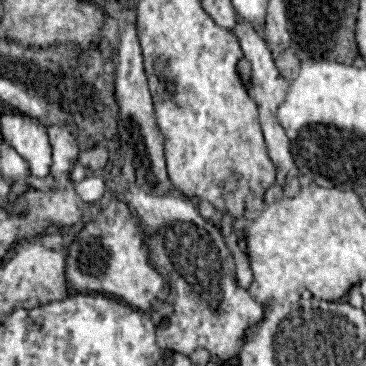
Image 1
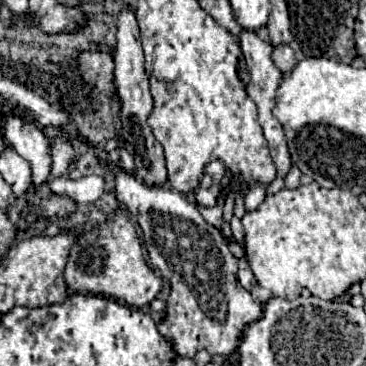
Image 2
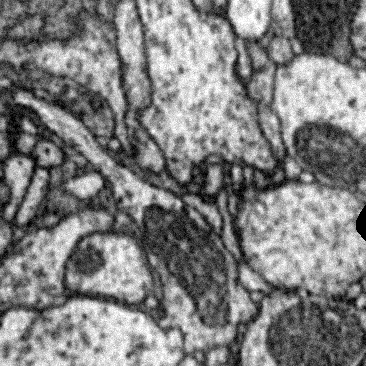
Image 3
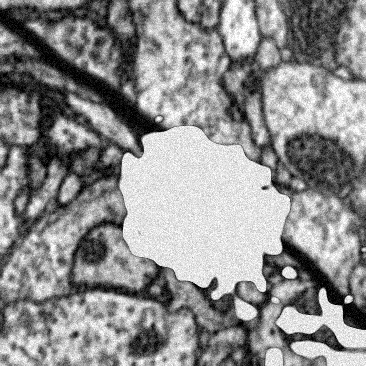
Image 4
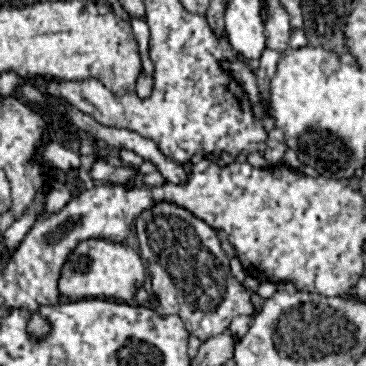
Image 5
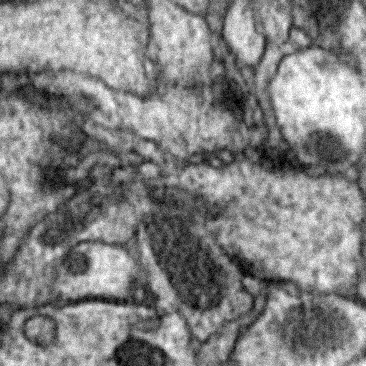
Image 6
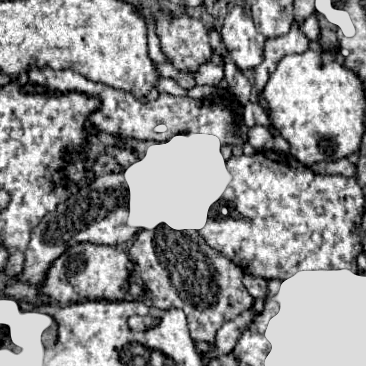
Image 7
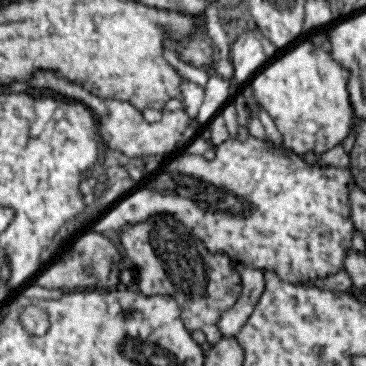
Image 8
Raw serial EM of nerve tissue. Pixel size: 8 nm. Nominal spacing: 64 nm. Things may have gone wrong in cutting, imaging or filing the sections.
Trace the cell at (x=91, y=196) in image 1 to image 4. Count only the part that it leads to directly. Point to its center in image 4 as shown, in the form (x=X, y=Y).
(x=113, y=156)

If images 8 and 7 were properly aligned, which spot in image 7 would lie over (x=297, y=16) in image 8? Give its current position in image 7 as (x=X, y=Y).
(x=287, y=2)

